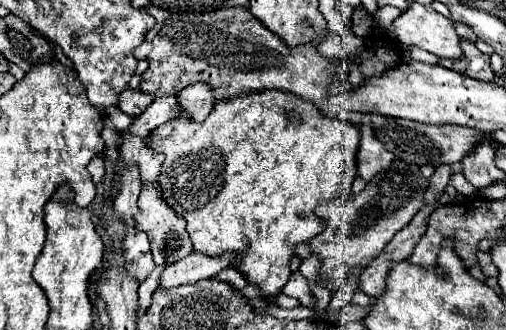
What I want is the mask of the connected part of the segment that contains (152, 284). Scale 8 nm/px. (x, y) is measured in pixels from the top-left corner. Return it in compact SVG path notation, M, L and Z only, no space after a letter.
M156 266L156 268L152 270L152 274L140 284L140 290L138 290L138 296L140 296L138 314L142 314L142 312L148 308L150 296L152 296L152 292L158 288L158 284L160 284L160 274L162 274L166 268L168 268L168 266Z

